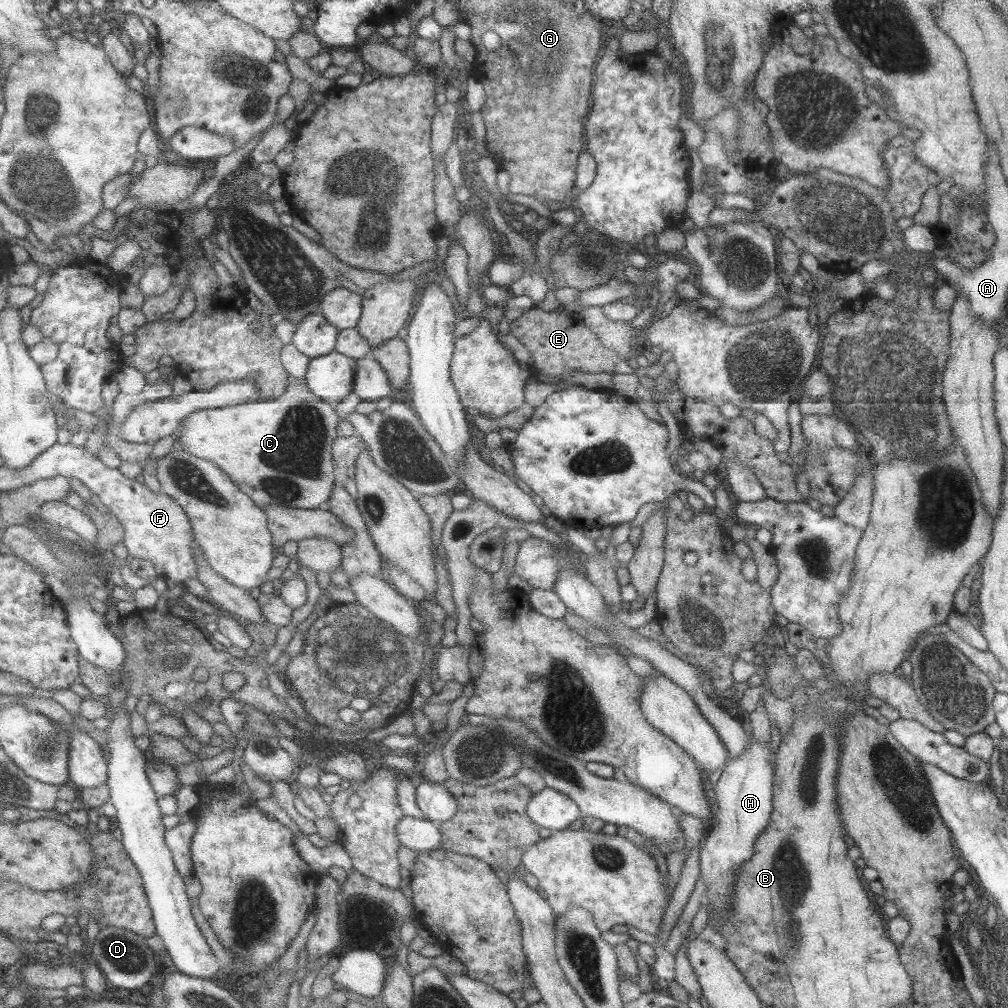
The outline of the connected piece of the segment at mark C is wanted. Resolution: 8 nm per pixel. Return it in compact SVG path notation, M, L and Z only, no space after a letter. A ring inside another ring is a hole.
M303 378L290 380L287 392L271 400L251 400L245 404L207 408L189 414L179 429L177 445L193 455L215 462L240 486L242 491L257 503L257 506L279 504L298 509L318 509L332 498L335 481L333 444L339 436L337 426L341 422L335 406L319 398Z

